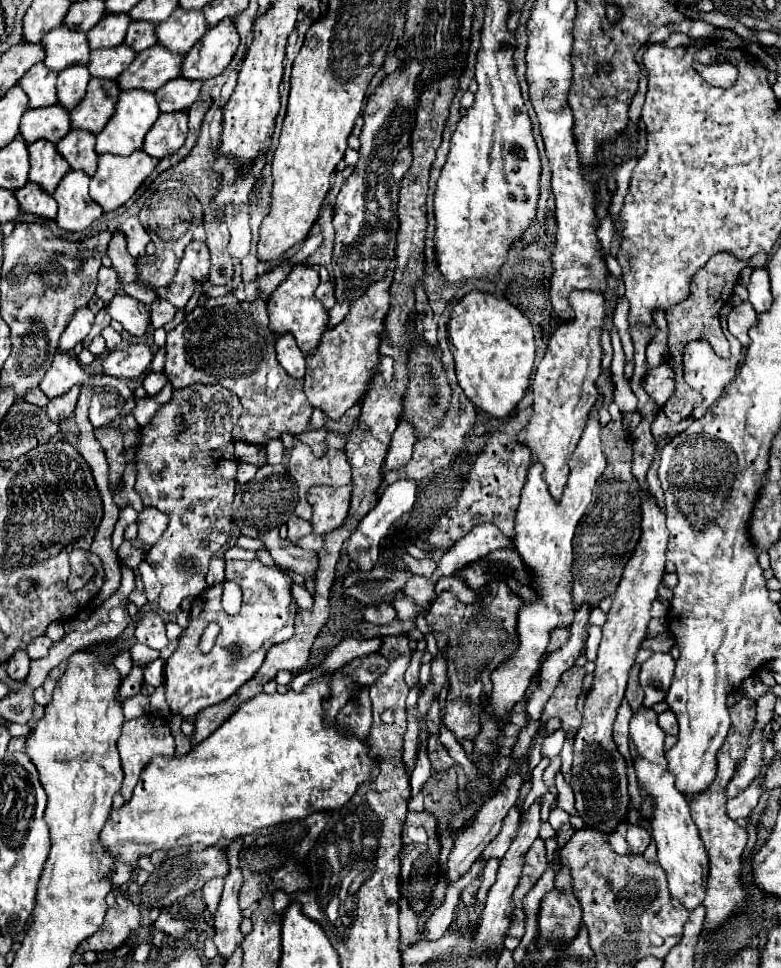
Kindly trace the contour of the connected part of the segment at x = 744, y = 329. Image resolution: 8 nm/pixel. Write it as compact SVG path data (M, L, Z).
M741 302L739 306L735 306L727 316L727 324L729 324L729 332L747 348L751 342L747 332L757 324L757 314L751 302Z

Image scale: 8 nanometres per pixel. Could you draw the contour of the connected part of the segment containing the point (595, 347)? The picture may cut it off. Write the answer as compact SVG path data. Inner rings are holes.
M573 290L569 296L569 304L575 310L575 318L569 324L559 326L553 336L549 338L547 351L543 360L537 366L537 374L531 380L531 390L533 390L533 416L529 420L529 424L519 432L517 442L527 446L531 450L531 462L541 462L543 464L543 480L547 480L549 492L551 496L559 502L563 488L567 484L569 478L569 458L573 454L573 450L577 448L577 442L583 434L585 422L587 422L587 414L589 408L595 404L597 400L597 380L601 376L601 356L603 356L603 348L601 348L601 330L603 330L603 322L607 316L607 298L603 292L593 292L593 290Z

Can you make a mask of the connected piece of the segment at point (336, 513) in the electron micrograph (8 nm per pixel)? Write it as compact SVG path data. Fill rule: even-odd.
M351 484L343 488L331 488L331 486L313 486L307 492L307 500L313 508L313 532L315 534L327 534L335 528L339 528L349 510L351 502Z

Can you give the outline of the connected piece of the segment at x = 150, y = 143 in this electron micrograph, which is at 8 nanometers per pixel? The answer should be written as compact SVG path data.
M161 114L145 136L143 150L153 158L175 154L187 138L187 114Z

